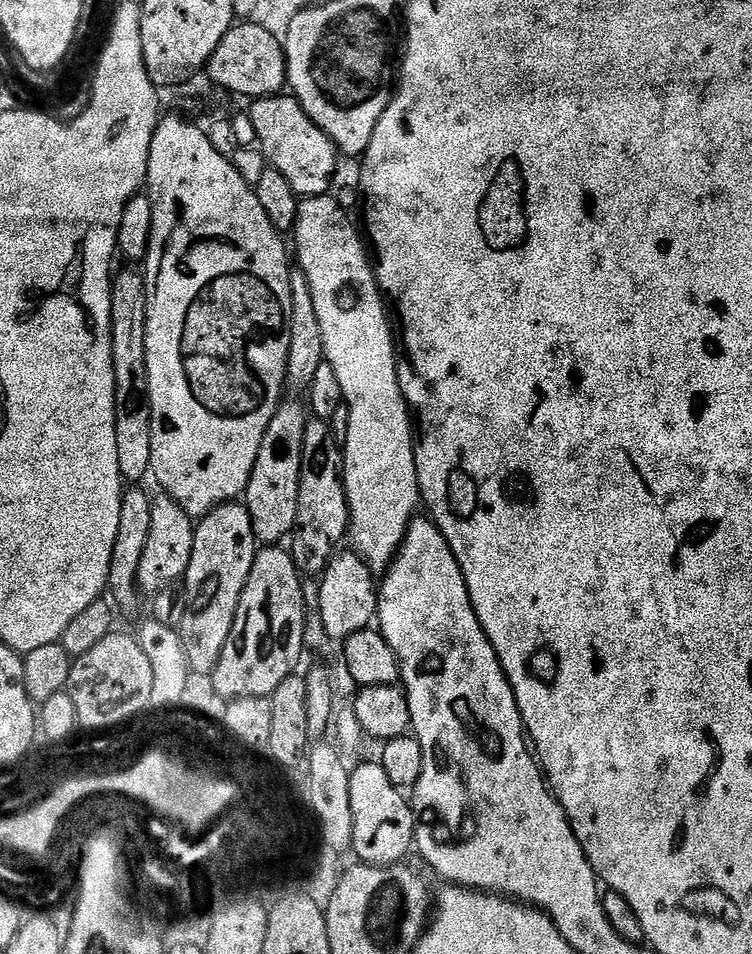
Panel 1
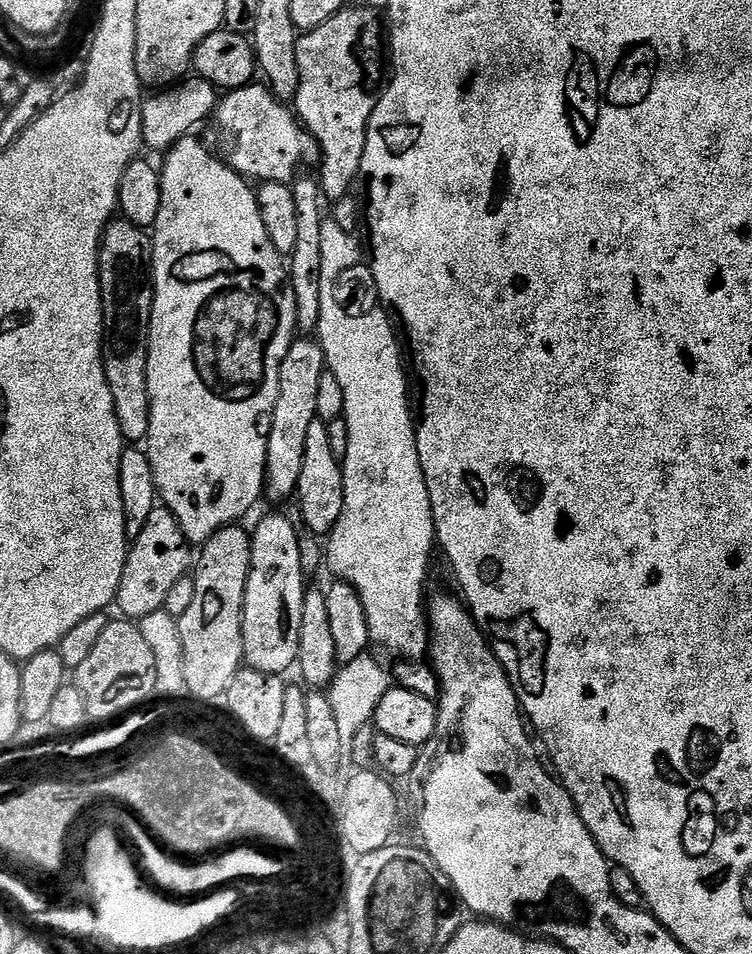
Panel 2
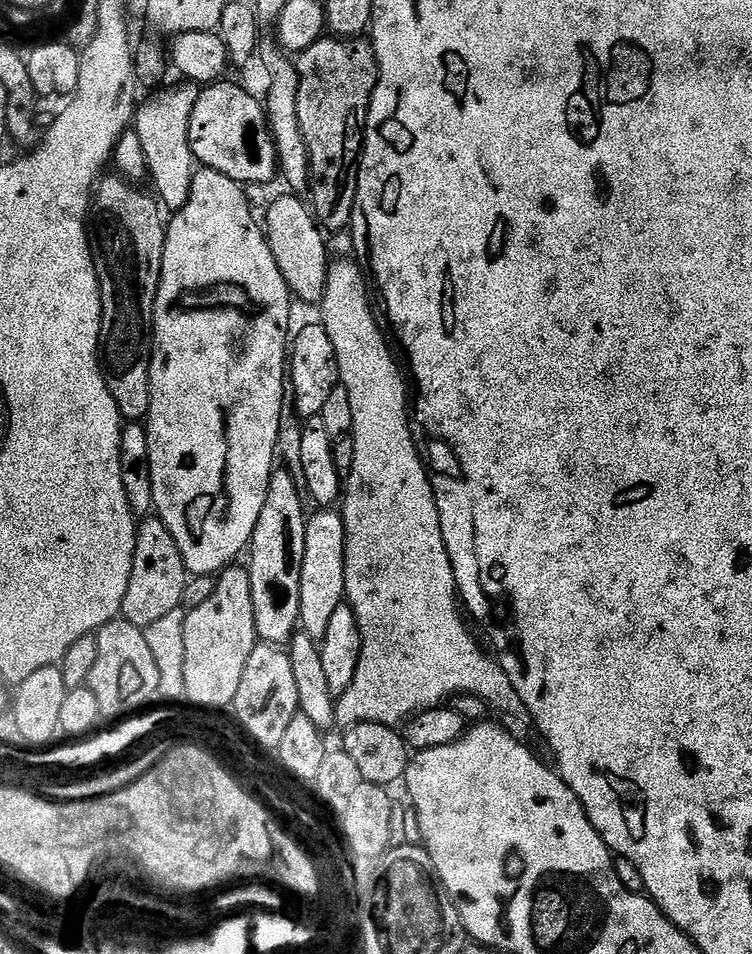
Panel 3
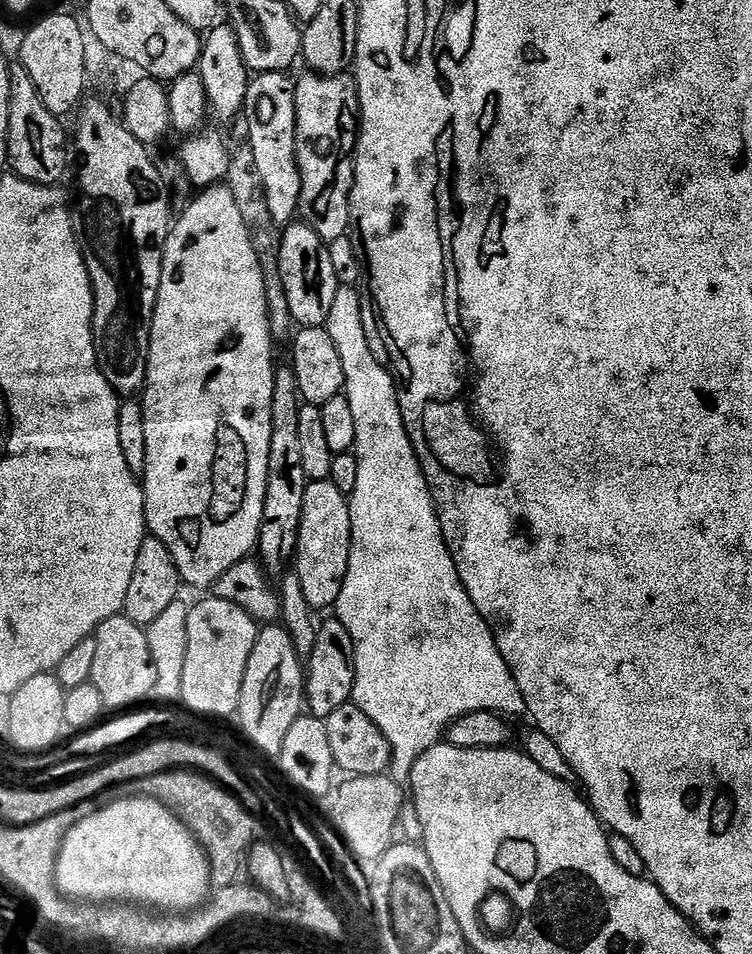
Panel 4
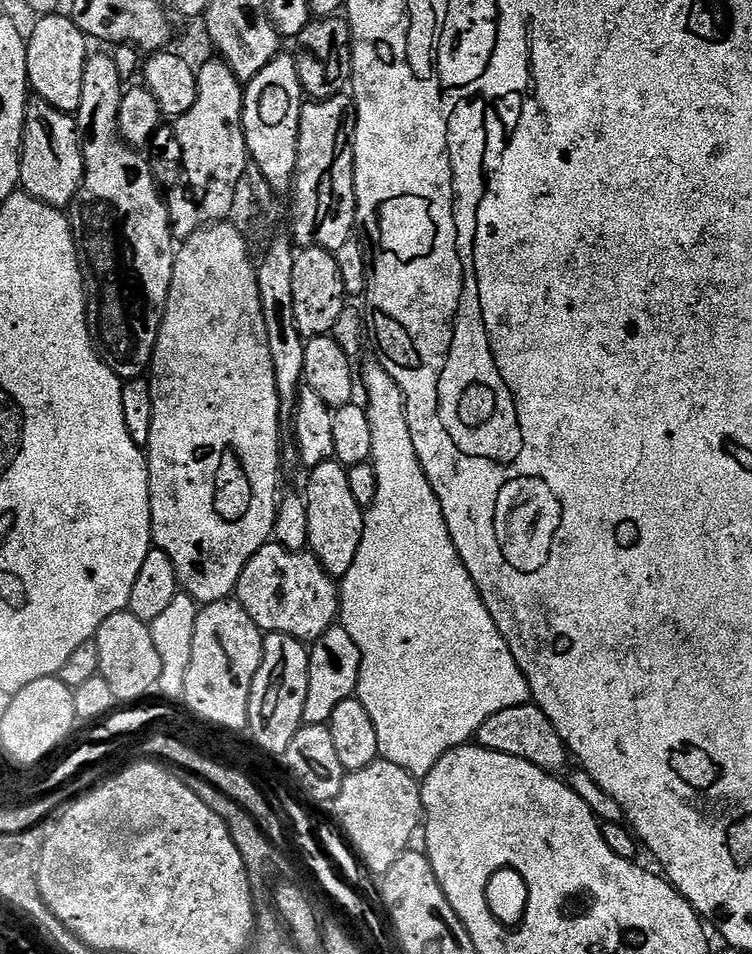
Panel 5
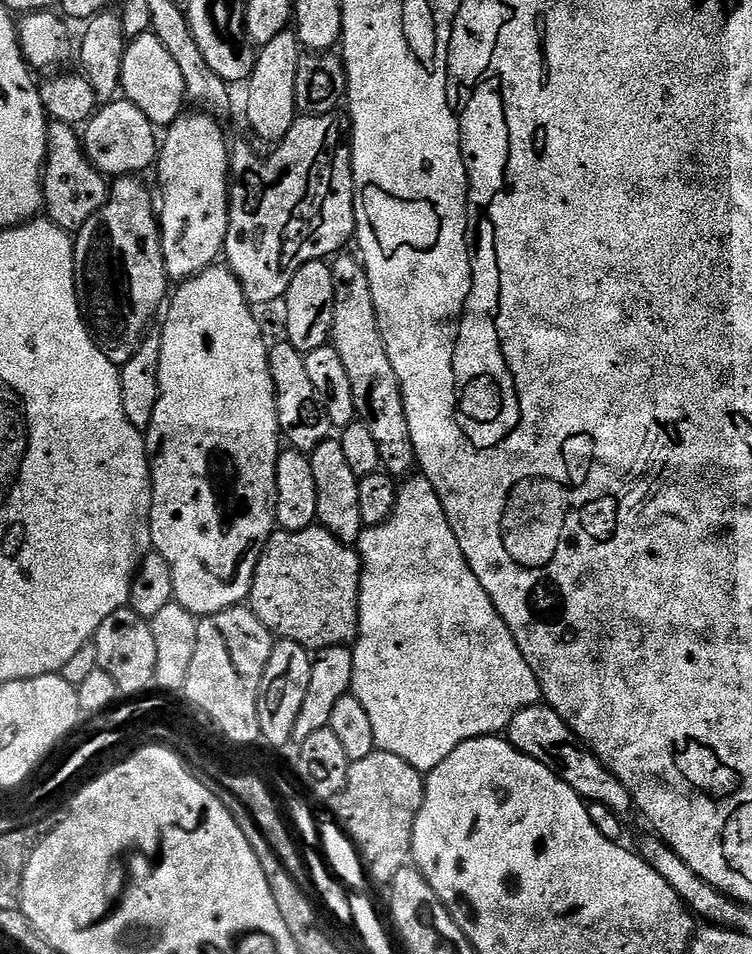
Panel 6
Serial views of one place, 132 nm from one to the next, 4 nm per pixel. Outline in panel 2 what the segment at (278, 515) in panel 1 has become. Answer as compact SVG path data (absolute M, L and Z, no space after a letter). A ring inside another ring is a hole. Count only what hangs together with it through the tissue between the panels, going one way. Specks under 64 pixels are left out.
M312 338L293 339L290 350L278 370L278 402L272 411L272 428L268 432L268 449L266 450L266 468L264 478L266 481L266 496L272 500L292 500L296 495L298 478L302 478L302 458L306 450L306 433L310 426L317 423L318 417L318 386L326 375L324 351L319 343Z

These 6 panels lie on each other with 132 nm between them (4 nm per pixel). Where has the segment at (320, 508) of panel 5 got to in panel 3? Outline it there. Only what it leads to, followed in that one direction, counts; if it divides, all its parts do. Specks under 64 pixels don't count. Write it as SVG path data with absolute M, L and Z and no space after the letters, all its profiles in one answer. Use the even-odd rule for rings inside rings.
M316 510L306 520L306 554L302 554L302 578L300 579L299 627L310 638L324 639L330 617L340 604L345 603L344 587L344 518L336 510Z

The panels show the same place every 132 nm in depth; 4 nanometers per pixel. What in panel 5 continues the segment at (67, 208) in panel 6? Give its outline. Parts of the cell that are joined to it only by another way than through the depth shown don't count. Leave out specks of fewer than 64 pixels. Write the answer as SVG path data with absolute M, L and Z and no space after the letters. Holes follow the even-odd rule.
M39 98L28 101L28 109L24 115L24 137L20 151L20 183L19 187L28 195L38 198L38 202L46 202L51 208L67 209L75 201L84 183L84 155L80 149L80 135L76 129L75 115L63 112Z

